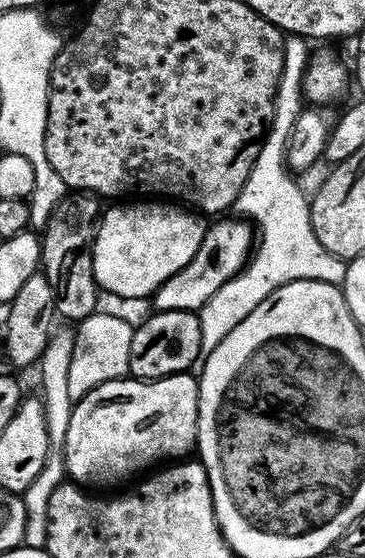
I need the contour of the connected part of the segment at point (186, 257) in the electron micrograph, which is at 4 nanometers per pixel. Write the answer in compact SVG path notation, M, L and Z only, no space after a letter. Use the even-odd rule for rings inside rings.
M167 200L132 202L135 202L132 206L111 204L108 210L106 207L102 211L95 231L95 245L91 247L91 263L95 285L100 291L146 298L193 260L197 248L201 248L207 226L198 213Z

